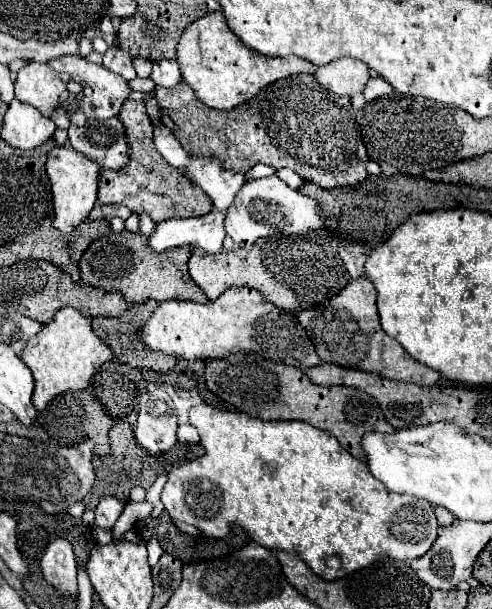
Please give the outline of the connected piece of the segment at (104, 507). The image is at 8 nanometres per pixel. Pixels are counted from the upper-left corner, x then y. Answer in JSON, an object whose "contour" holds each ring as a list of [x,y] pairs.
{"contour":[[[102,497],[98,507],[96,507],[96,521],[94,521],[94,525],[102,527],[102,529],[112,529],[122,511],[124,511],[124,505],[118,499]]]}

